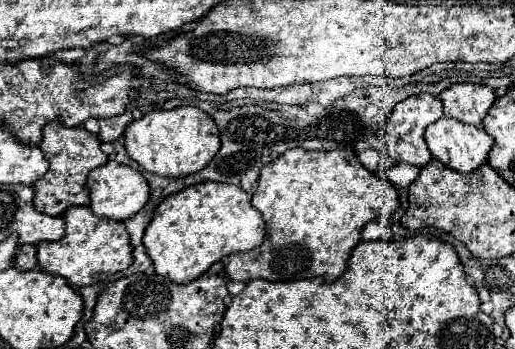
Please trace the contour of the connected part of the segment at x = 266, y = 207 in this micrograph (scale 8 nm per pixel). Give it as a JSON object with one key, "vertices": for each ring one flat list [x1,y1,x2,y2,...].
{"vertices":[[291,149,261,169,251,203,267,223,265,241,251,251,229,255,225,265,229,279,297,281,325,277,335,281,347,269,347,259,361,241,361,229,375,217,391,215,399,207,399,193,389,179,365,169,353,149]]}

